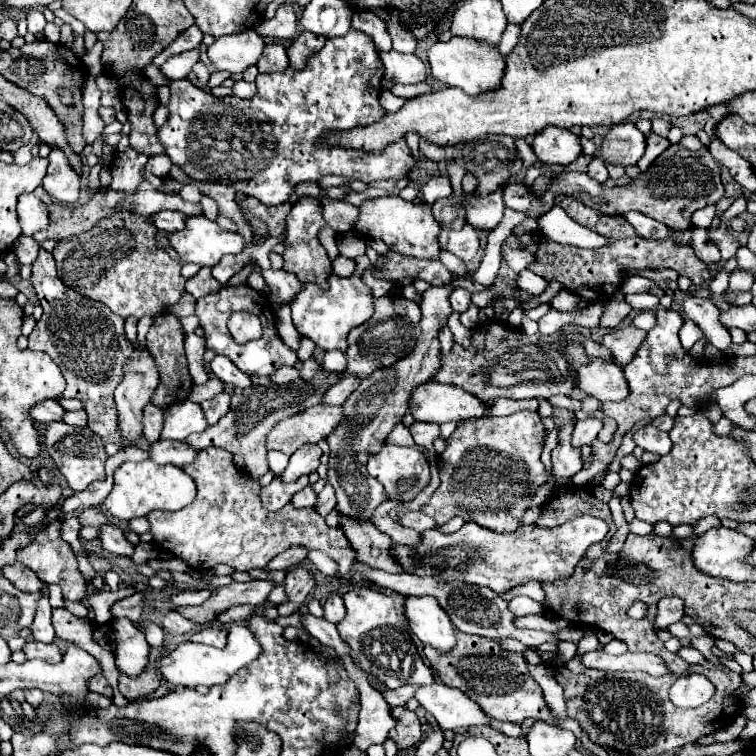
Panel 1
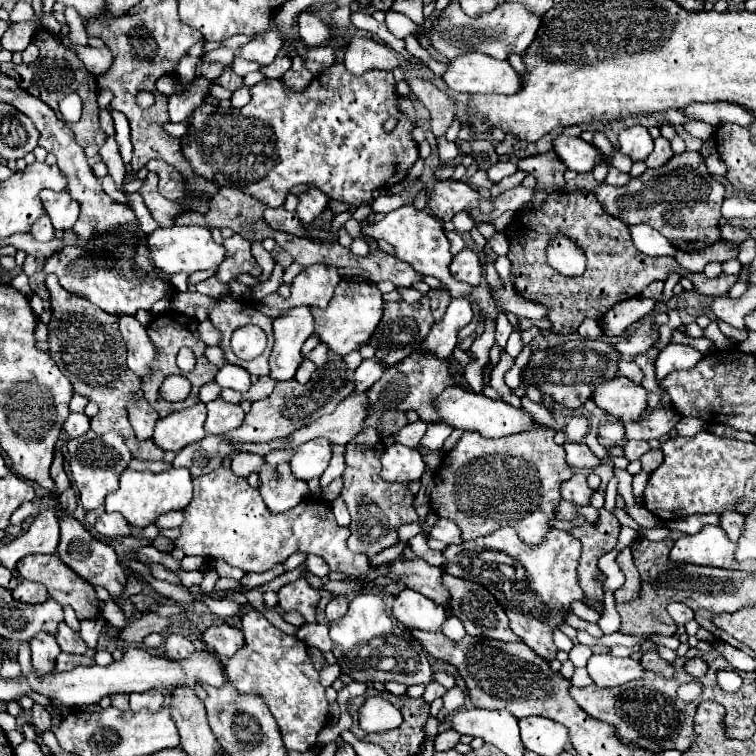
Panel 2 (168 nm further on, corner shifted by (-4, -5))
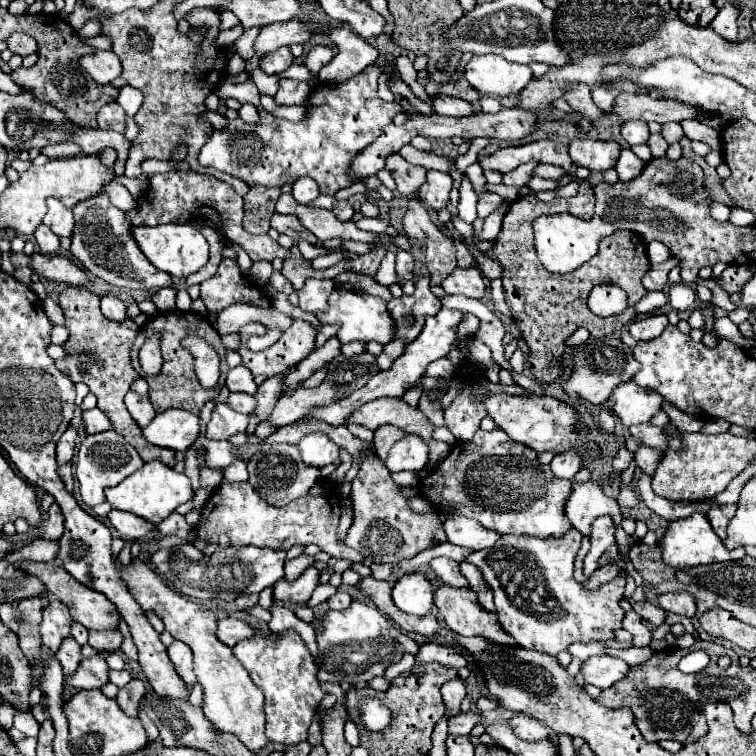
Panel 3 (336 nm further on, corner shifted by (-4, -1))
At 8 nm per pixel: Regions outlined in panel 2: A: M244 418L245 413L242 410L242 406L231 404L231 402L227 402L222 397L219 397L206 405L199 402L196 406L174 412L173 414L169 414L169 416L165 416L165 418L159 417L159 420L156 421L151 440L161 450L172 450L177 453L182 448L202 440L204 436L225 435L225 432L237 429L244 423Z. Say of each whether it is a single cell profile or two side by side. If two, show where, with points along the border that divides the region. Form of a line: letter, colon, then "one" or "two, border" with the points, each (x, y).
A: two, border (206, 405), (206, 417), (203, 423), (206, 435)

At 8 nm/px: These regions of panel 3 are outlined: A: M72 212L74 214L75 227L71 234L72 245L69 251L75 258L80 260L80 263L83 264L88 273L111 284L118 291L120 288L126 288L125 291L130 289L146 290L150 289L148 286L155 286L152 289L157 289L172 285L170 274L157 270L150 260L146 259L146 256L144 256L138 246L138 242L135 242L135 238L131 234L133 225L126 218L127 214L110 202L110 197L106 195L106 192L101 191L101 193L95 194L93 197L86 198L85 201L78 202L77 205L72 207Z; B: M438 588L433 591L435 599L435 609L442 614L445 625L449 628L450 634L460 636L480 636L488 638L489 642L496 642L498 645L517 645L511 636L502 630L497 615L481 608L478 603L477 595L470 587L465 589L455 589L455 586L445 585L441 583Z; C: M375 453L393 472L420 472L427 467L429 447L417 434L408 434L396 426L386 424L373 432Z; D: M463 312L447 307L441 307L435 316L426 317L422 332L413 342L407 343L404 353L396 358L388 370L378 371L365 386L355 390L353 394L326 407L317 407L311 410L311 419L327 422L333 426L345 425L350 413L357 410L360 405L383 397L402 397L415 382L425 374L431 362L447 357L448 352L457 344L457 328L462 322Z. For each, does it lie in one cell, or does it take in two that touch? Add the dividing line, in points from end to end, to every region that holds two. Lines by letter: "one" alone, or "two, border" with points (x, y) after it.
A: one
B: one
C: two, border (406, 432), (389, 448), (384, 461)
D: one

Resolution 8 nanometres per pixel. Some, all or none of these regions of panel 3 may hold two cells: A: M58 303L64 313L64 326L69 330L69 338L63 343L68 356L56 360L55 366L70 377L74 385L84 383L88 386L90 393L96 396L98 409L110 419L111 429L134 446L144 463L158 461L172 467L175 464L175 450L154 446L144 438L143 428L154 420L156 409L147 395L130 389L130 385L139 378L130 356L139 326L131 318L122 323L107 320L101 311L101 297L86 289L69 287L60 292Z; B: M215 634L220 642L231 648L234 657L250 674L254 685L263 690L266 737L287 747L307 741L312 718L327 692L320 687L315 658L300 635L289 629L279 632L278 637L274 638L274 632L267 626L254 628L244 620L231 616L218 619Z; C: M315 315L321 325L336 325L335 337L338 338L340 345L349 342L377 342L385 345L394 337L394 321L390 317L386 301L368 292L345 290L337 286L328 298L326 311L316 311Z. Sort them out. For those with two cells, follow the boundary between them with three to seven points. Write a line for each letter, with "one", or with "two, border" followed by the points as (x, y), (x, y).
A: two, border (130, 390), (124, 396), (125, 406), (131, 417), (142, 429)
B: two, border (256, 628), (252, 637), (240, 640), (231, 649)
C: one

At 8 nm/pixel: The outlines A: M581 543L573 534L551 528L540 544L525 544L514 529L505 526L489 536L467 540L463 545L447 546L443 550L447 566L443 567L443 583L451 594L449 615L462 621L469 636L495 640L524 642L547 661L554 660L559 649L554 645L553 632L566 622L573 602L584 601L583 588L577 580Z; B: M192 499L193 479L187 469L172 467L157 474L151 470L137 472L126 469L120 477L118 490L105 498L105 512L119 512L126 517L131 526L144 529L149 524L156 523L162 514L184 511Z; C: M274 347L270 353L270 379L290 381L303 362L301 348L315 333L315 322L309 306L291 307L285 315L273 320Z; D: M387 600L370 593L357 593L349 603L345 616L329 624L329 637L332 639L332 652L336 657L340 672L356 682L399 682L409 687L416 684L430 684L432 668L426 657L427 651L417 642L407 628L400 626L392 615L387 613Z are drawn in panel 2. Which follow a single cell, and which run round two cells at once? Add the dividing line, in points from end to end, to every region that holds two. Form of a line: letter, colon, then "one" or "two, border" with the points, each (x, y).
A: two, border (445, 573), (447, 572), (481, 584), (496, 599), (508, 619), (509, 628), (519, 640)
B: one
C: one
D: one

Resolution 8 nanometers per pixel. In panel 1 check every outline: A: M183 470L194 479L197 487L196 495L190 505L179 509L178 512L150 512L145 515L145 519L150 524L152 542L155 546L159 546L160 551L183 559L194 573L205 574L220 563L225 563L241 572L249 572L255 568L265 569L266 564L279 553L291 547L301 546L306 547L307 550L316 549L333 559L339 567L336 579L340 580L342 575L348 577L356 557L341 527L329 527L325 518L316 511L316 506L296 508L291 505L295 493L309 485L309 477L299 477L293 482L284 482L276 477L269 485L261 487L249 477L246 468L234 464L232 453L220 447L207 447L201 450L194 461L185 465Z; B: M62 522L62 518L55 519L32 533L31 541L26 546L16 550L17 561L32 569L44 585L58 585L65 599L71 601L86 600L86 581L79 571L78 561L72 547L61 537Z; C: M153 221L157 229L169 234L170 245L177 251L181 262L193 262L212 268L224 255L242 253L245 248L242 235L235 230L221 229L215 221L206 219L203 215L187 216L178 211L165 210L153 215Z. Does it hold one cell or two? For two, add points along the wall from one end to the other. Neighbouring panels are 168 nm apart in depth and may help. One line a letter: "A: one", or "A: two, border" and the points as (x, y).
A: two, border (261, 487), (259, 497), (265, 508), (275, 511), (285, 504), (290, 504)
B: one
C: two, border (187, 216), (184, 227), (169, 234)

